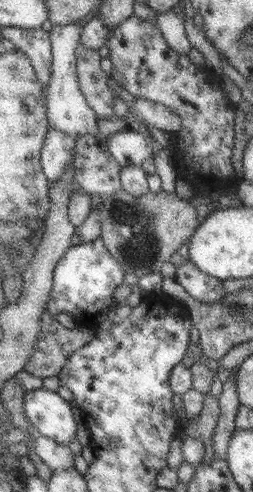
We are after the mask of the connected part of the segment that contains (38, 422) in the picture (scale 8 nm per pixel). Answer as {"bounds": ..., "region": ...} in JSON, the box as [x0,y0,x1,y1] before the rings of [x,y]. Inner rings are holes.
{"bounds":[25,389,75,445],"region":[[[33,389],[26,393],[25,402],[28,419],[40,433],[64,445],[75,439],[73,408],[57,390]]]}

